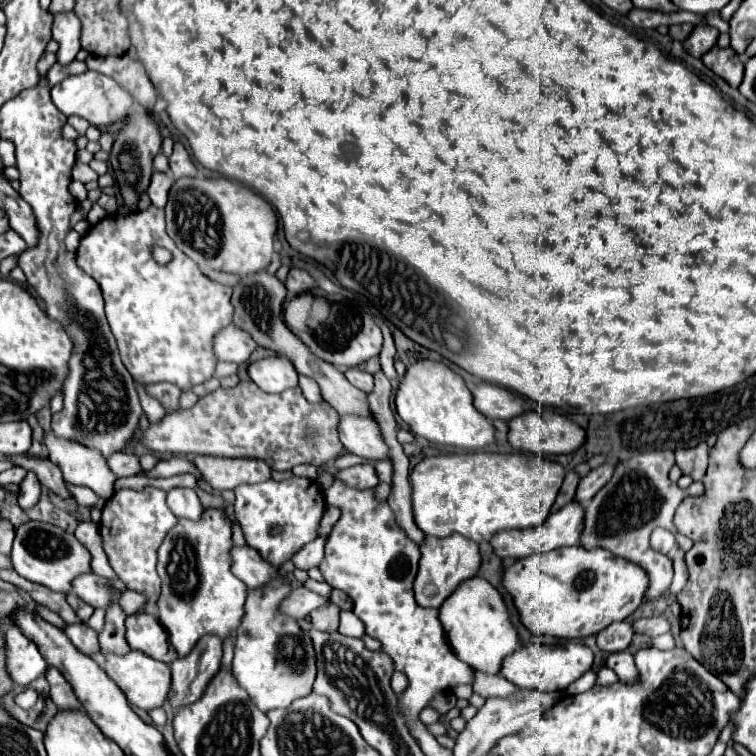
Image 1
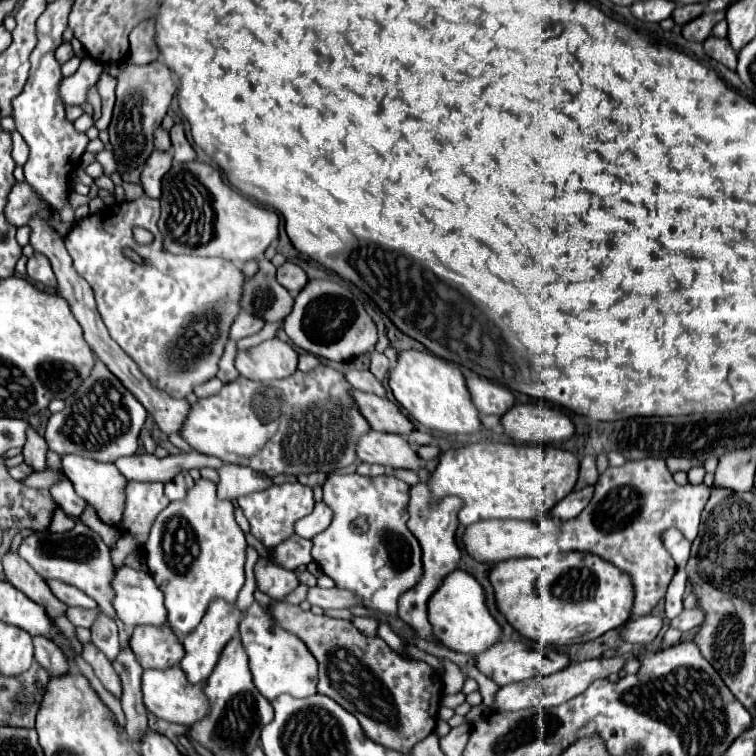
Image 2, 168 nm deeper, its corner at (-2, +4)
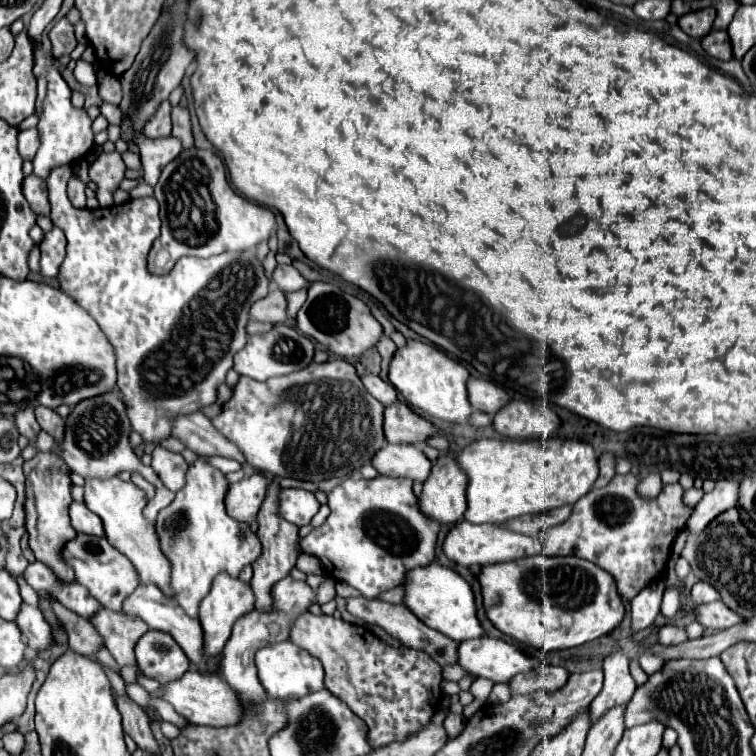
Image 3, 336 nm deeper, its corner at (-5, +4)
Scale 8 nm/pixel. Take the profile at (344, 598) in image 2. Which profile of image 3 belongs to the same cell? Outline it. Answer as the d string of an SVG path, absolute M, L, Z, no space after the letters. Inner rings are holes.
M354 596L354 598L346 598L346 610L356 616L356 618L362 618L366 620L368 624L374 624L374 626L380 626L382 630L386 630L388 634L396 636L404 646L410 646L414 650L422 650L426 654L430 654L440 666L446 666L446 664L456 664L458 660L458 642L450 640L448 636L428 628L426 624L422 624L406 606L398 606L398 604L390 604L390 602L384 602L384 600L370 600L370 598L364 598L364 596Z

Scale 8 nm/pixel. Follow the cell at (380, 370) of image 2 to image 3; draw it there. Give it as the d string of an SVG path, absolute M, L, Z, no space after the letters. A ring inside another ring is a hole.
M382 336L382 340L376 344L376 348L378 348L378 352L380 352L380 356L382 356L384 362L390 362L392 356L394 356L394 352L396 352L394 342L390 338L386 338L386 336Z

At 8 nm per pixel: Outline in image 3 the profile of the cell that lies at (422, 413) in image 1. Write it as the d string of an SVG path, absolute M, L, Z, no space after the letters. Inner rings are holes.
M408 340L404 348L396 350L390 362L390 382L398 390L400 398L420 414L452 424L468 424L470 420L472 406L466 394L468 376L468 370L460 362L446 356L434 344L420 340Z

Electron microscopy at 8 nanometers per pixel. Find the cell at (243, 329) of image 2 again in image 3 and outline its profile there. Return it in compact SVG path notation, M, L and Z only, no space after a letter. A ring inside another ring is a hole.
M272 288L268 292L268 296L264 296L258 302L252 304L250 320L270 322L270 324L286 322L288 318L286 318L286 300L284 300L284 294L278 288Z

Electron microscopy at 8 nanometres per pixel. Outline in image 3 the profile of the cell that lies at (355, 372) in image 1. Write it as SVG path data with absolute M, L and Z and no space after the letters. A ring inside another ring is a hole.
M368 374L362 378L362 384L366 386L366 390L384 406L390 406L398 400L398 392L390 382L384 382L380 376L376 374Z

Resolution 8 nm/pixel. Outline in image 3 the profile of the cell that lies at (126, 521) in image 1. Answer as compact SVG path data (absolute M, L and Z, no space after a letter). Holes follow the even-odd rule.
M134 472L134 474L132 474L132 484L136 484L136 486L146 494L146 498L148 498L148 500L152 500L152 498L154 498L154 494L156 494L154 484L150 484L148 480L144 480L138 472Z

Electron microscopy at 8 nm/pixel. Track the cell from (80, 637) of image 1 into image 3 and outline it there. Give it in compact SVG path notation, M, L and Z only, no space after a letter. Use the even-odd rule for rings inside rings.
M114 694L114 700L116 700L118 712L122 716L124 732L130 734L140 748L150 748L154 754L158 754L160 746L158 746L156 738L150 732L150 720L148 720L144 708L138 706L130 696Z

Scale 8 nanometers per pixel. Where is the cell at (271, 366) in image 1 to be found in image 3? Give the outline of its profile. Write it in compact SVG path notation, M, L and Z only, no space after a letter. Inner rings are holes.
M276 324L270 332L254 334L248 338L246 346L234 356L234 370L242 376L264 382L272 376L282 376L282 374L290 374L306 368L312 362L312 356L314 356L314 346L310 338L302 336L296 328Z

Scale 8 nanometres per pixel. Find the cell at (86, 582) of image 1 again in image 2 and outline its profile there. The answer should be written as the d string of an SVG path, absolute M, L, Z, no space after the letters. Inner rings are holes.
M123 566L115 574L113 588L117 592L113 606L117 610L119 620L125 626L135 628L135 626L165 626L167 624L167 612L165 612L165 606L163 606L163 594L155 586L155 580L151 578L149 572L139 572L139 570Z

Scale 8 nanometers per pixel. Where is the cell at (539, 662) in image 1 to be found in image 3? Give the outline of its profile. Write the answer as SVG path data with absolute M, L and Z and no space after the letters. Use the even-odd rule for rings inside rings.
M482 636L482 640L464 640L460 644L458 664L472 676L510 682L516 674L536 670L542 662L526 656L510 642Z

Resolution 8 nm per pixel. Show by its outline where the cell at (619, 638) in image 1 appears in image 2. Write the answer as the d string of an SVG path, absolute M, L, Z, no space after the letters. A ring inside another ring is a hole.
M649 614L649 616L629 620L623 626L621 638L625 642L631 642L631 644L649 644L659 636L661 628L663 628L663 616Z

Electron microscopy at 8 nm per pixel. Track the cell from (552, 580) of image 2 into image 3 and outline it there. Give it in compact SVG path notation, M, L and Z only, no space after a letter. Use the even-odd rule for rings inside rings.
M542 554L542 556L532 556L532 558L498 562L498 564L484 566L478 580L482 584L484 608L486 608L486 616L490 618L490 622L506 636L540 649L544 653L566 650L566 648L582 646L590 640L596 640L612 632L626 614L624 602L618 596L618 588L614 586L614 578L606 570L578 556L550 558Z

